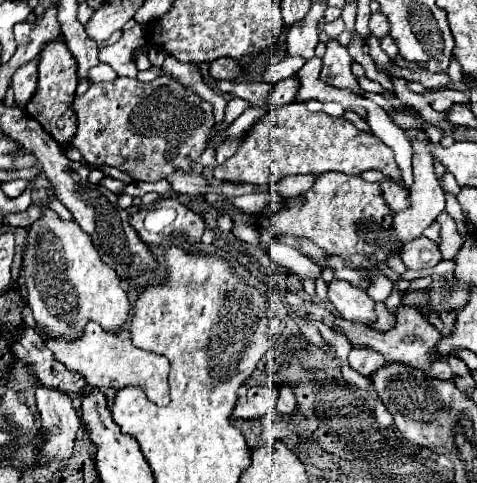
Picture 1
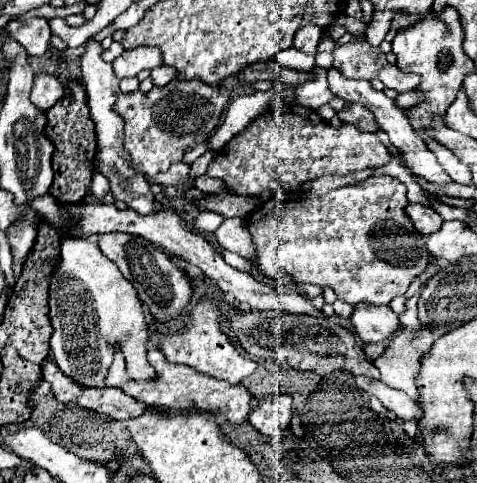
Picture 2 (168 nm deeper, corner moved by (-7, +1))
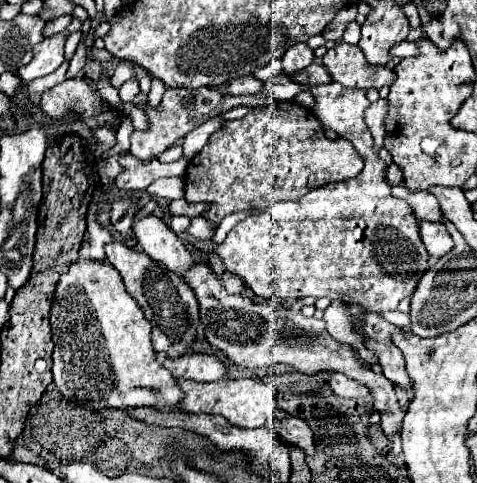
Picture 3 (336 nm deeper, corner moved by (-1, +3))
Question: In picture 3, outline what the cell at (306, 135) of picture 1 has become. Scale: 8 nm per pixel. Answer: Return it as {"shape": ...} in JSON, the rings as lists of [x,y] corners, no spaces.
{"shape":[[[277,102],[275,106],[265,106],[251,110],[245,118],[227,122],[221,130],[209,136],[207,146],[189,162],[185,176],[185,200],[187,202],[209,202],[213,204],[203,216],[213,224],[219,224],[223,216],[255,208],[255,212],[263,212],[269,204],[281,200],[297,200],[309,190],[355,178],[363,170],[363,156],[355,150],[355,146],[347,138],[327,138],[321,122],[313,116],[311,110],[295,104],[295,102]]]}

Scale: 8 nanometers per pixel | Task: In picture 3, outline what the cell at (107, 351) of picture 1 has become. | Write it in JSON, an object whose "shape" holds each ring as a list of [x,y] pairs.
{"shape":[[[177,378],[177,384],[185,392],[185,398],[179,402],[181,410],[191,412],[191,414],[219,414],[227,418],[231,424],[239,428],[261,428],[279,414],[279,404],[277,404],[277,390],[269,384],[263,384],[259,380],[251,378],[241,378],[241,380],[215,380],[215,382],[195,382],[187,378]]]}

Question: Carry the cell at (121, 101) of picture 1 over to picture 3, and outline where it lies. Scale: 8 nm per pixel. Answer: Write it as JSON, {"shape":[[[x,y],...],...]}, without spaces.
{"shape":[[[167,88],[159,106],[149,106],[149,104],[145,106],[149,128],[143,130],[143,132],[133,130],[129,152],[135,158],[139,158],[141,162],[147,164],[149,160],[159,158],[159,154],[163,154],[167,148],[177,144],[183,136],[187,136],[191,130],[201,126],[205,120],[209,120],[209,118],[213,118],[213,116],[217,116],[221,112],[227,112],[227,110],[231,110],[235,106],[241,106],[241,104],[257,106],[257,104],[273,104],[273,100],[269,96],[263,96],[263,94],[229,96],[229,94],[221,94],[217,90],[211,90],[211,88],[197,88],[197,90],[191,90],[191,88]]]}

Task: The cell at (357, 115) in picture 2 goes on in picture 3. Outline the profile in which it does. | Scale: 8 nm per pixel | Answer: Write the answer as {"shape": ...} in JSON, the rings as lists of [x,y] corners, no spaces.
{"shape":[[[329,82],[311,88],[311,94],[315,96],[313,112],[321,120],[323,128],[335,130],[339,136],[351,140],[357,152],[361,152],[365,168],[355,178],[315,188],[301,200],[277,202],[265,212],[247,216],[227,234],[225,242],[217,246],[217,254],[223,258],[227,270],[237,274],[261,298],[327,296],[347,304],[359,304],[367,312],[395,310],[403,298],[413,294],[417,280],[429,268],[429,254],[421,244],[415,214],[405,200],[391,196],[391,184],[385,176],[387,164],[373,152],[373,136],[365,124],[365,110],[369,108],[365,90]]]}

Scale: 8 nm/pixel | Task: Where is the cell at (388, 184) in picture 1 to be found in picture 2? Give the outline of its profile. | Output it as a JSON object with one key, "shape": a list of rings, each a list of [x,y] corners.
{"shape":[[[407,204],[405,210],[407,210],[409,218],[413,220],[415,230],[419,230],[419,234],[429,236],[429,234],[439,232],[443,218],[433,208],[427,208],[427,206],[421,206],[421,204]]]}

